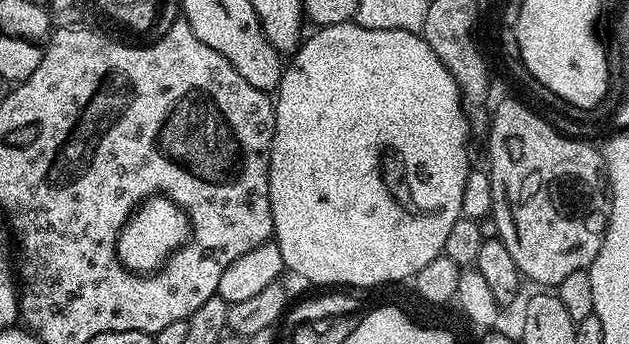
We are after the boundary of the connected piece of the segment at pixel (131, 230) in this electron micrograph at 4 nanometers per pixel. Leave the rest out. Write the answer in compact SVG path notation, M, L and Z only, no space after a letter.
M154 190L132 204L126 232L120 242L120 270L136 280L150 280L164 274L170 262L196 242L194 208L174 198L174 190Z

